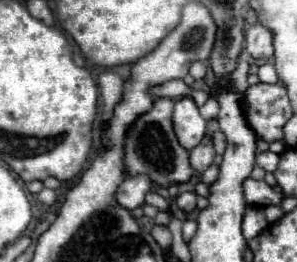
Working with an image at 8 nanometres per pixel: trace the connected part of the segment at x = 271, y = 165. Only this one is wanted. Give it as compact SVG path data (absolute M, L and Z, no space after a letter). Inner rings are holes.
M272 151L258 153L258 157L256 157L256 165L260 165L260 167L262 167L264 171L268 171L268 173L274 173L274 171L276 171L278 161L280 161L280 157L278 157L276 153L272 153Z

